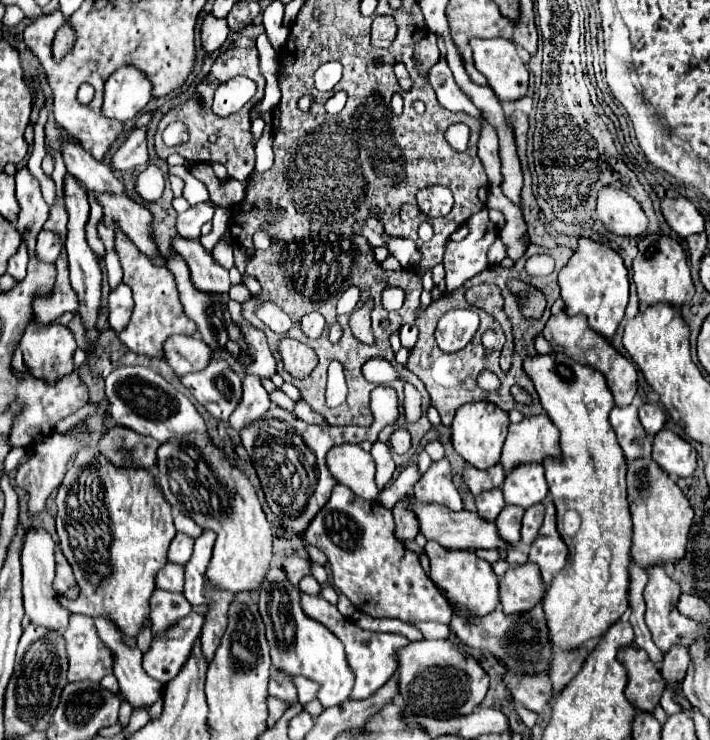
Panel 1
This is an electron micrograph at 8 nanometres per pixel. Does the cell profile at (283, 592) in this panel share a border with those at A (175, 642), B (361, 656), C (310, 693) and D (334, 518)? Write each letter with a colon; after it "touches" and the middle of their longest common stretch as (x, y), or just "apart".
A: apart
B: touches (334, 636)
C: touches (310, 680)
D: apart

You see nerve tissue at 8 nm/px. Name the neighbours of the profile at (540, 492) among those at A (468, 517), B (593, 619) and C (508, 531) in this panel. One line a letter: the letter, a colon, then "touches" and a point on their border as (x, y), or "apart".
A: apart
B: touches (545, 479)
C: touches (517, 505)

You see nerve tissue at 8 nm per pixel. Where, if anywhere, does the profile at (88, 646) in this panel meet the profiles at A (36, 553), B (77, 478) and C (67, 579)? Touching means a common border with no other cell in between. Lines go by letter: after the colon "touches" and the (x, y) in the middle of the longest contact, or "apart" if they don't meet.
A: touches (67, 623)
B: touches (84, 614)
C: apart

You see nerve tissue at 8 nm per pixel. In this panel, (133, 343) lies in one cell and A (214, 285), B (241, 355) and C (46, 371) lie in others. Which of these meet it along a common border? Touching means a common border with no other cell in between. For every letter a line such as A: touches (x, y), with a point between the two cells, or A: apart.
A: apart
B: touches (180, 300)
C: apart

